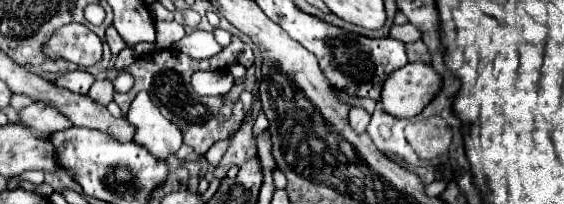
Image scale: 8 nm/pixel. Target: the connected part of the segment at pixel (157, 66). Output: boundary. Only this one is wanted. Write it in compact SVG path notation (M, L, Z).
M231 36L231 44L227 48L223 48L217 56L209 58L209 60L193 60L193 58L181 54L179 50L173 50L173 48L169 48L169 50L155 50L155 52L139 56L127 68L129 74L135 78L135 84L133 84L133 88L127 94L117 94L115 92L115 102L119 104L119 108L123 112L127 112L127 108L131 104L131 98L135 98L137 92L145 90L151 96L153 104L161 110L161 114L167 120L171 120L173 124L179 126L179 130L183 134L183 142L187 146L191 146L197 156L205 156L213 142L227 138L229 134L233 134L241 126L245 114L241 110L241 102L237 102L231 118L229 120L219 120L221 96L207 98L207 96L193 94L193 90L191 90L191 74L197 72L197 70L223 70L223 68L227 68L231 64L243 64L243 66L251 66L253 64L251 46L241 42L239 36Z

